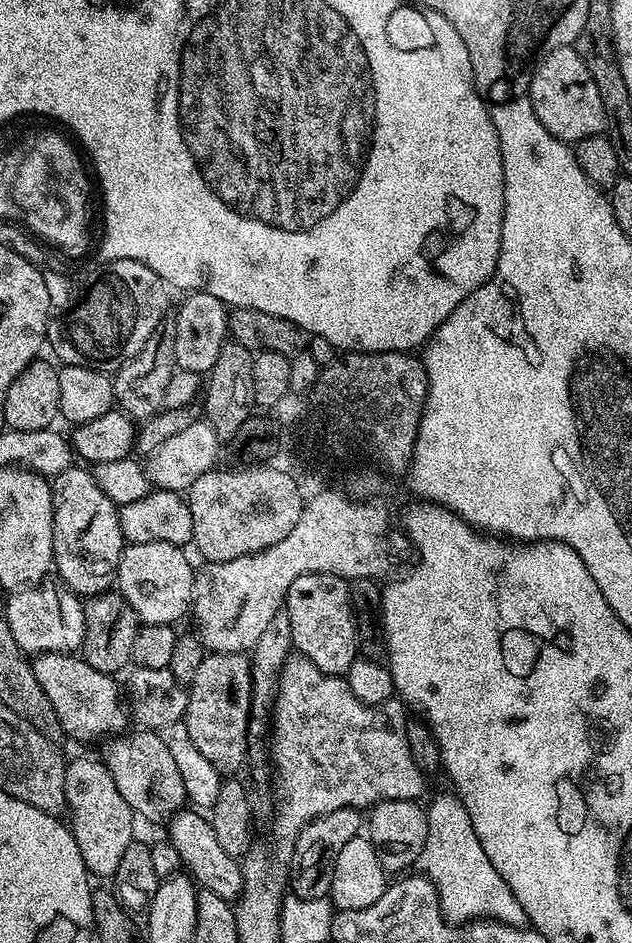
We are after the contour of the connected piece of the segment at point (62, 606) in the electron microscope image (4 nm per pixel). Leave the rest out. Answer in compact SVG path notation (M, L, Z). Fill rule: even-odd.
M41 582L18 588L4 604L2 617L25 654L41 652L75 653L84 642L84 604L81 597L59 582Z

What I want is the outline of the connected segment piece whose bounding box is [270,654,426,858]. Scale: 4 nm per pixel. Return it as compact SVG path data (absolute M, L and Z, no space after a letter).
M299 654L289 656L288 661L284 663L284 669L280 675L280 685L276 691L276 706L272 709L270 721L270 760L274 765L275 779L276 776L280 779L276 784L276 817L272 820L272 840L276 843L278 855L284 856L284 858L291 857L292 847L295 846L300 831L310 821L322 814L328 814L343 808L368 810L382 803L383 800L419 801L421 799L420 795L424 792L426 774L415 765L414 759L411 758L410 747L406 738L407 724L410 716L409 713L406 714L404 711L406 711L406 705L399 698L393 698L381 704L363 704L361 700L354 698L354 690L350 690L350 686L344 676L331 676L322 670L318 670L318 666L314 666L314 662L310 662L305 656Z

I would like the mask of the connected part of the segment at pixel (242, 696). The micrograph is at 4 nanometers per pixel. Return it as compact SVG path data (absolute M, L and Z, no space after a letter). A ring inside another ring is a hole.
M208 652L198 665L191 684L187 685L188 705L183 724L190 730L190 738L198 751L210 761L210 766L228 778L248 759L248 717L252 714L252 661L243 652Z

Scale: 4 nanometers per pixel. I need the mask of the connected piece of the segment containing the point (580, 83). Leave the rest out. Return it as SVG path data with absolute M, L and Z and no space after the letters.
M575 47L551 52L536 68L526 95L534 106L534 114L538 114L538 122L542 122L542 126L546 126L554 138L575 142L605 131L602 94L598 94L598 86L594 86L594 78L590 78L590 70L586 70L586 62L582 62Z

